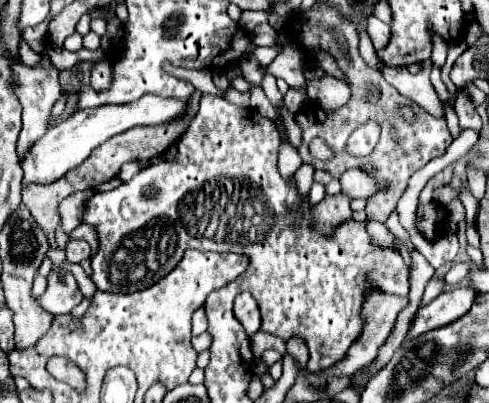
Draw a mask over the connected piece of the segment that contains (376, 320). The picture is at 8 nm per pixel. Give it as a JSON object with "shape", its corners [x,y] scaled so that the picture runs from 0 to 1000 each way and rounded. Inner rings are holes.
{"shape":[[[769,715],[748,720],[744,734],[744,754],[740,754],[740,794],[744,794],[744,814],[740,829],[732,839],[732,849],[724,849],[724,859],[716,859],[716,878],[708,878],[708,898],[691,898],[691,908],[683,908],[683,918],[675,918],[675,928],[667,928],[667,938],[679,933],[720,933],[732,913],[748,908],[753,898],[761,898],[773,878],[773,864],[789,849],[793,829],[806,814],[806,799],[814,789],[814,779],[834,759],[834,734],[830,739],[814,739],[814,734],[798,734],[798,730],[781,730]]]}

